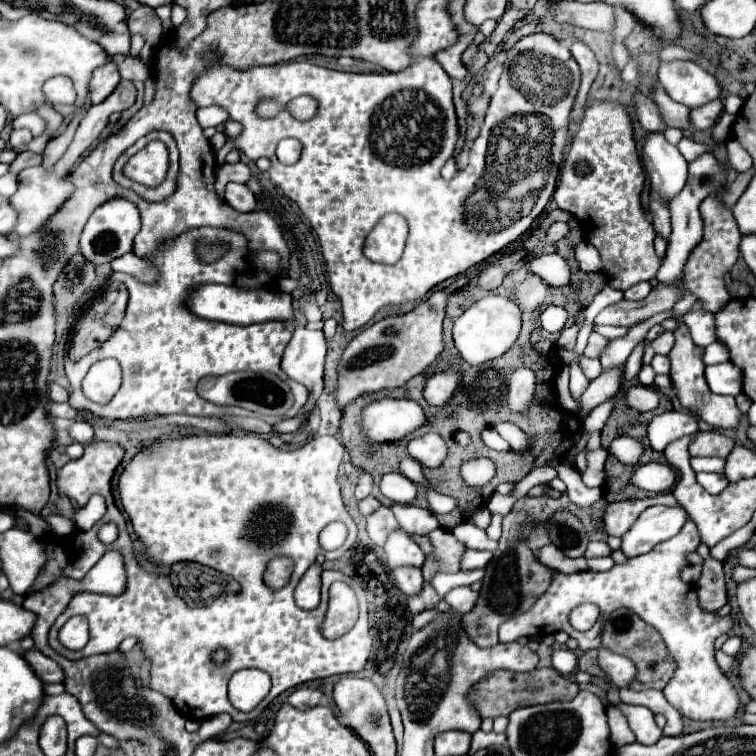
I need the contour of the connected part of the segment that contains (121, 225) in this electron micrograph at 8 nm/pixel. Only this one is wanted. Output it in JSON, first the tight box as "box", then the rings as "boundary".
{"box":[81,197,141,265],"boundary":[[[113,197],[107,203],[103,203],[101,207],[97,207],[93,211],[93,215],[89,217],[89,221],[81,233],[81,253],[91,263],[97,263],[97,265],[111,263],[113,259],[133,251],[133,237],[137,235],[139,229],[141,229],[141,221],[139,221],[137,207],[129,199]]]}

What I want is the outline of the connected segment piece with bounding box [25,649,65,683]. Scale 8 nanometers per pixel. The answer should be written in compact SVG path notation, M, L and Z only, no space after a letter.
M37 649L27 651L27 653L25 653L25 659L29 661L29 665L35 669L35 673L37 673L45 683L63 683L65 673L61 671L61 667L59 667L53 659L45 657L41 651L37 651Z

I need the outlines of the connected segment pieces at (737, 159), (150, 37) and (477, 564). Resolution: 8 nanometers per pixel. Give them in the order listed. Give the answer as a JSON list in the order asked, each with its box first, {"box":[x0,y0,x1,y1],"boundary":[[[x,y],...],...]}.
[{"box":[725,139,747,171],"boundary":[[[729,139],[725,147],[727,147],[727,155],[729,155],[729,165],[735,171],[745,171],[747,169],[747,151],[741,149],[735,139]]]},{"box":[129,7,161,59],"boundary":[[[139,7],[129,15],[129,31],[133,35],[141,35],[145,39],[141,57],[149,59],[153,57],[153,53],[157,51],[157,47],[161,45],[161,21],[155,15],[155,11],[151,7]]]},{"box":[461,551,493,569],"boundary":[[[467,551],[463,555],[461,569],[485,569],[489,559],[493,557],[491,551]]]}]

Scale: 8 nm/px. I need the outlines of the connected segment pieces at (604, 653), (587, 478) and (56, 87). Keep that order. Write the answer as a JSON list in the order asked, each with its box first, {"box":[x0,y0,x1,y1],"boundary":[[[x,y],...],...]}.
[{"box":[599,649,635,687],"boundary":[[[599,649],[599,667],[613,679],[617,687],[627,687],[629,681],[635,679],[635,665],[627,659],[621,657],[609,649]]]},{"box":[581,449,607,487],"boundary":[[[597,449],[597,451],[587,453],[587,467],[581,473],[583,483],[587,487],[601,487],[601,483],[605,481],[605,461],[607,461],[605,449]]]},{"box":[43,77,75,103],"boundary":[[[53,77],[43,85],[43,93],[51,103],[75,103],[75,89],[69,77]]]}]

